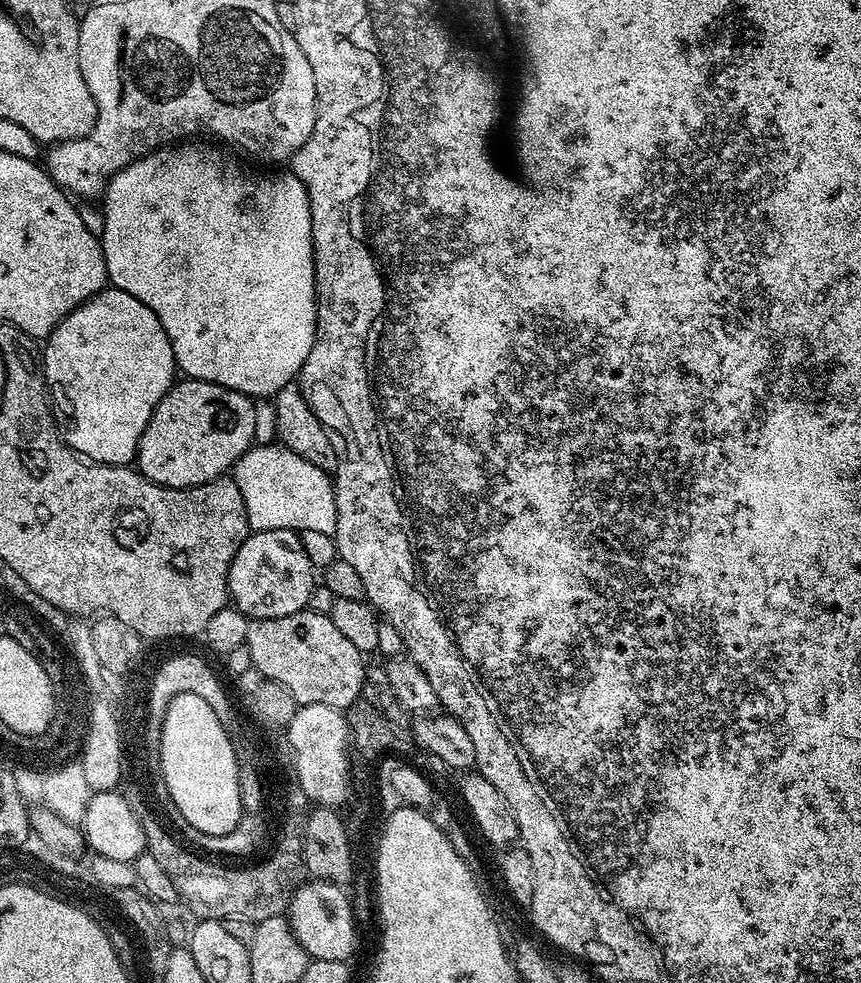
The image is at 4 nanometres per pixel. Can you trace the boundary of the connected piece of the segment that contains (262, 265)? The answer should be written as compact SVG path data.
M176 142L171 146L157 148L154 152L148 152L146 155L137 158L133 164L127 164L122 170L118 170L118 174L114 174L108 179L108 184L104 188L104 195L102 197L102 203L104 203L104 229L99 229L98 232L100 249L104 252L104 261L106 262L106 270L108 271L107 283L126 294L134 294L134 298L138 298L138 302L142 302L142 306L150 306L150 310L154 310L158 322L162 322L162 330L166 330L166 338L170 338L170 342L172 343L177 369L187 379L214 382L218 386L226 386L230 390L253 398L259 398L259 396L268 396L267 398L275 397L276 392L282 390L282 386L293 383L299 377L300 372L304 369L306 358L316 341L316 258L312 254L312 219L310 218L310 202L306 194L306 186L302 186L300 179L297 176L293 176L291 171L288 170L276 172L273 176L267 176L264 172L251 172L250 169L243 168L230 153L223 152L219 148L219 146L221 147L219 143L216 143L217 145L188 143L192 142Z

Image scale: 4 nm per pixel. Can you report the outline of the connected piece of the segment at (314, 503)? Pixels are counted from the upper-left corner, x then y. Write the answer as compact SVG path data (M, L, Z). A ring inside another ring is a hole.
M279 442L260 444L246 449L231 469L231 479L236 481L246 502L246 518L252 532L262 530L292 529L299 534L304 530L318 530L333 535L336 530L336 490L329 473L318 470L306 458L298 458L294 450Z

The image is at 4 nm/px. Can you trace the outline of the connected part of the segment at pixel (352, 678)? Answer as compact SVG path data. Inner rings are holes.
M305 610L286 614L286 618L249 620L244 647L250 650L252 668L264 679L286 686L297 705L317 704L347 710L361 699L364 680L366 684L365 653L334 626L329 615Z

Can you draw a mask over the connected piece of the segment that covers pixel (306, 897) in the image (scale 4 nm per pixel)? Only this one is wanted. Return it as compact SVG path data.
M312 878L307 882L301 883L292 893L286 909L286 919L292 927L294 938L298 938L298 942L313 960L330 958L351 961L351 956L356 952L358 923L352 913L349 893L341 885L331 884L328 880Z

